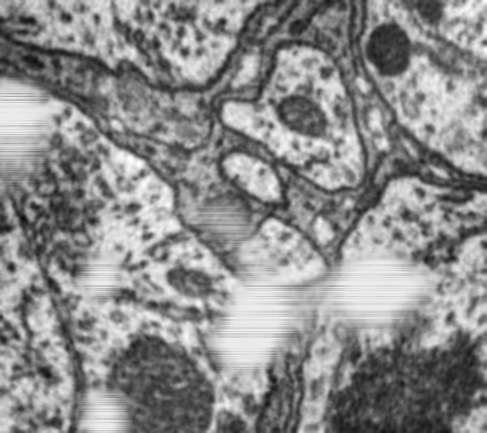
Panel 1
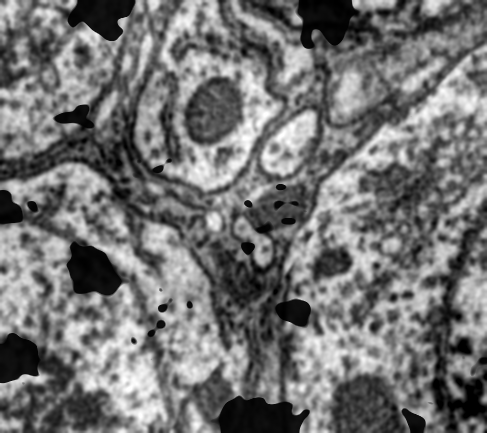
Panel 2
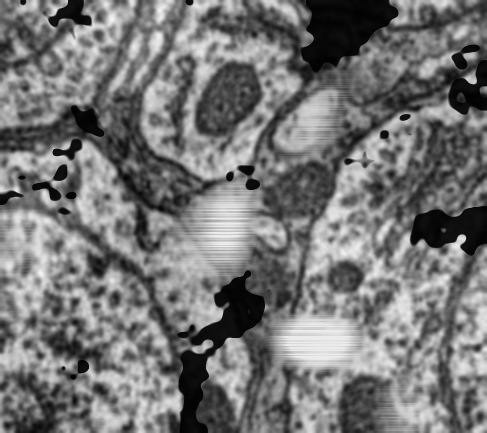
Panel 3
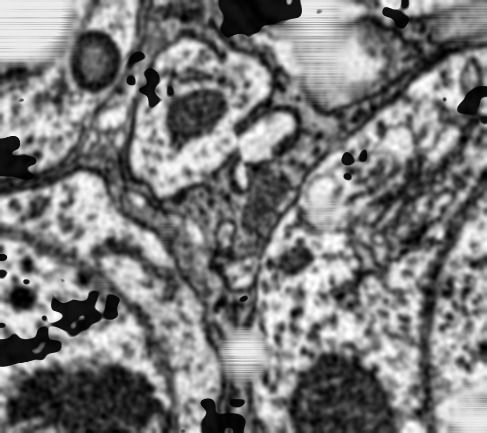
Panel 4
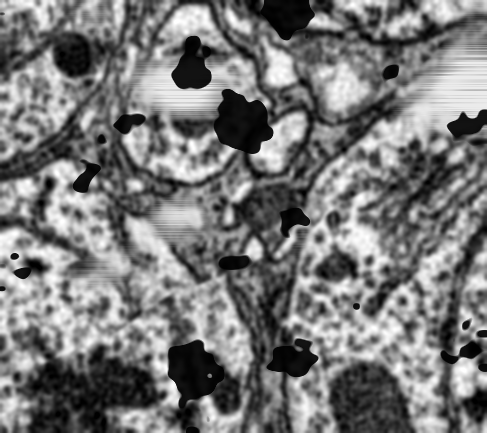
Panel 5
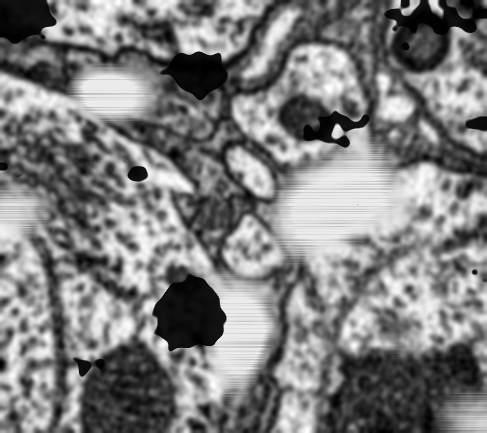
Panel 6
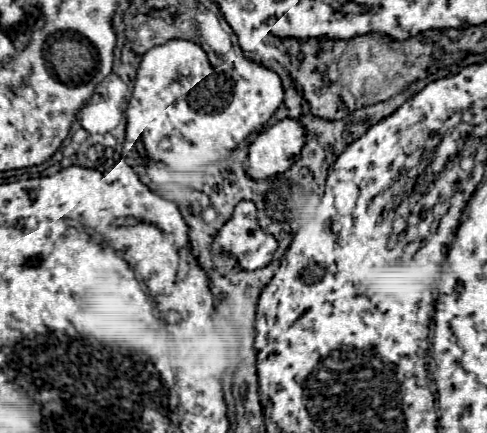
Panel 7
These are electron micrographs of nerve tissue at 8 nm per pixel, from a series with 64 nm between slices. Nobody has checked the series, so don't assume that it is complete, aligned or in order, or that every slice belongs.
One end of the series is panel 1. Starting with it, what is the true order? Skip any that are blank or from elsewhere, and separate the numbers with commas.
1, 6, 7, 4, 5, 2, 3

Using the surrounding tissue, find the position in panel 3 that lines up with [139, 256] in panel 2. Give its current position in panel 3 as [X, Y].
[142, 247]

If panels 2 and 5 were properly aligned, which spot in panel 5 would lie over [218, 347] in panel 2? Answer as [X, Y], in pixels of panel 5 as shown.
[241, 322]

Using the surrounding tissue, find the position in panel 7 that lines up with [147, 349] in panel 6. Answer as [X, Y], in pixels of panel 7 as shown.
[331, 341]

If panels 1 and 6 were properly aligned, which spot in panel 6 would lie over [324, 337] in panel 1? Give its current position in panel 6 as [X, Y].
[306, 336]

